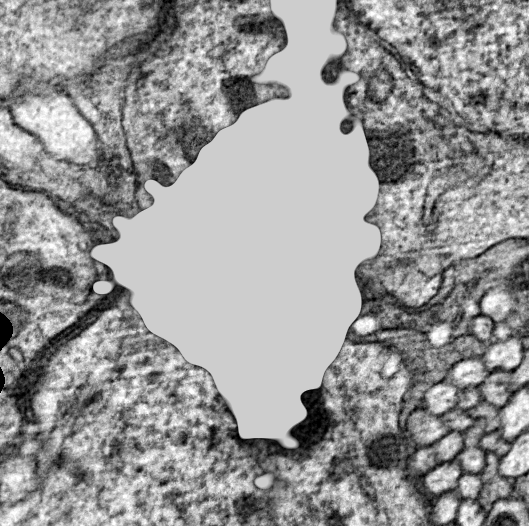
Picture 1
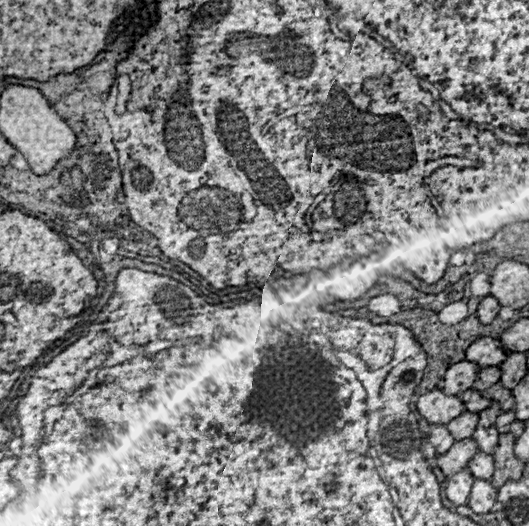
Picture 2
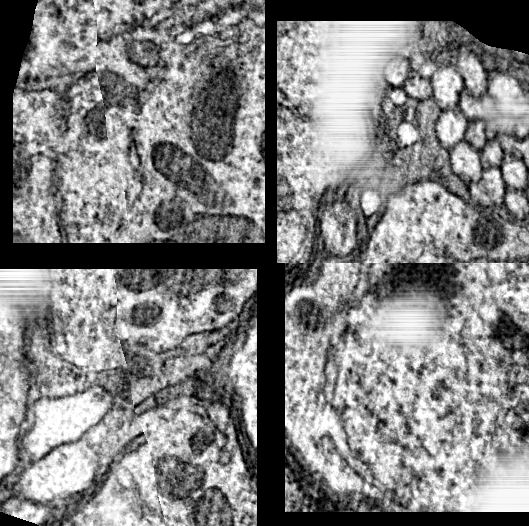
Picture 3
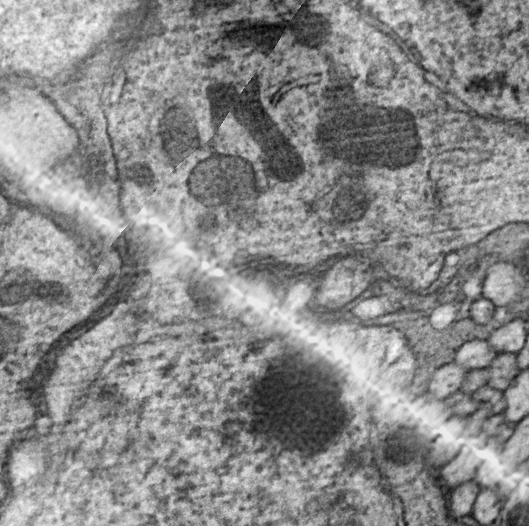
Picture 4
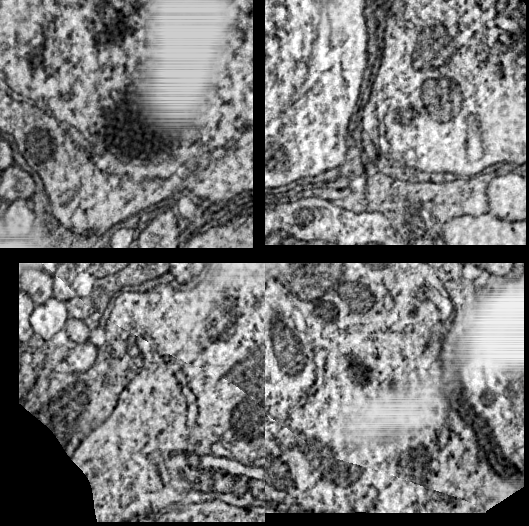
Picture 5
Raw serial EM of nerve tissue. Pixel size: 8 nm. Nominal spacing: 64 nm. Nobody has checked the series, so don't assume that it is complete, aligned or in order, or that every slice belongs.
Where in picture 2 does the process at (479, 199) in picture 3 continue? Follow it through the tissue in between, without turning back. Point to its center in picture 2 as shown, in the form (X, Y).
(438, 408)

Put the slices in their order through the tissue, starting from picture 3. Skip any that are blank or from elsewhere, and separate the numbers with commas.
3, 5, 1, 4, 2

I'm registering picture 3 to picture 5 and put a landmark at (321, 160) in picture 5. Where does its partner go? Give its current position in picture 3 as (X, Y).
(239, 359)

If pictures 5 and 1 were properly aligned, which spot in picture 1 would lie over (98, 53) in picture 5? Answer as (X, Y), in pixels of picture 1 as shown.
(281, 496)

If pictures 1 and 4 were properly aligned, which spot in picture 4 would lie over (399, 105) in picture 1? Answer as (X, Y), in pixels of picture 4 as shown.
(401, 89)

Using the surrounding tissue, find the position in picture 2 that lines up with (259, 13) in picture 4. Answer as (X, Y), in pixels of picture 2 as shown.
(265, 23)

